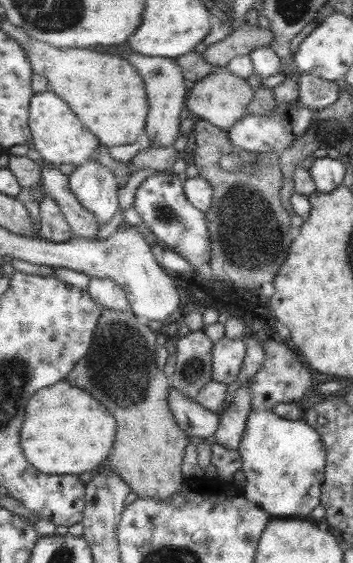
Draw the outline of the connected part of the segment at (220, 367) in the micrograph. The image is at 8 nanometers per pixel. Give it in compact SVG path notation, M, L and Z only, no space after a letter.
M222 337L213 343L212 382L229 385L236 380L244 360L246 345L240 338Z

